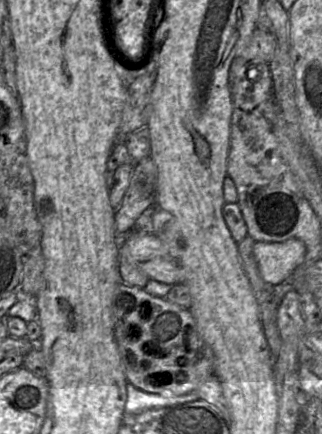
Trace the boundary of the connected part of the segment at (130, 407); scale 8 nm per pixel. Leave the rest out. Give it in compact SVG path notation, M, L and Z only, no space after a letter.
M128 384L125 416L137 414L149 409L171 407L179 404L194 402L196 400L198 400L198 396L195 392L166 397L142 391L137 387Z

